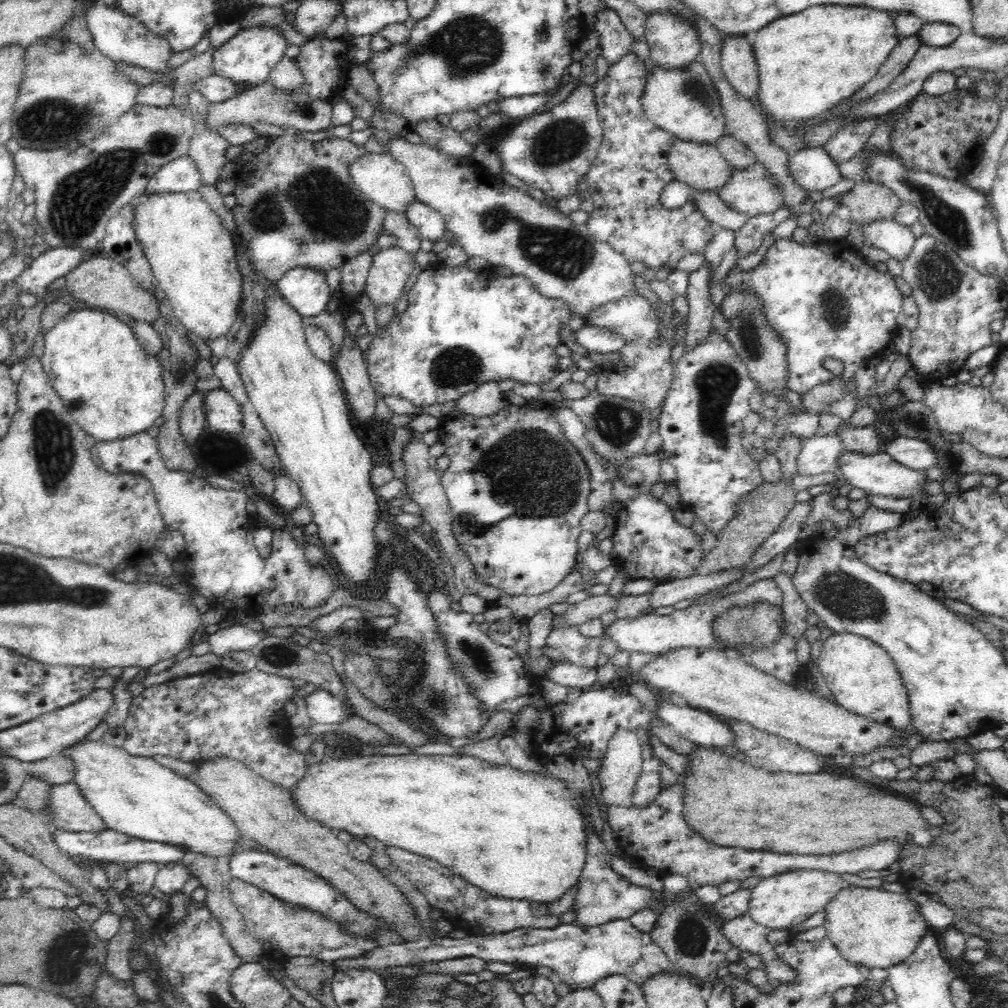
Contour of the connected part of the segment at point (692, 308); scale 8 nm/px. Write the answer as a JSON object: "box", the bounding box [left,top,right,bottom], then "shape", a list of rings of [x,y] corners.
{"box":[684,262,716,352],"shape":[[[704,262],[696,272],[688,274],[688,277],[686,298],[689,304],[689,316],[684,339],[685,352],[702,344],[702,340],[706,340],[706,336],[715,330],[712,326],[712,314],[716,310],[716,305],[712,302],[708,292],[709,268],[707,262]]]}

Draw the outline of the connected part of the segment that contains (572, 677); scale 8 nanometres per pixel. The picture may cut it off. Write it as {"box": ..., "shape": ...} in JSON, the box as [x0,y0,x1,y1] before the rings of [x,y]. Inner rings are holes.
{"box":[543,661,597,690],"shape":[[[564,661],[552,665],[543,677],[568,689],[580,688],[583,690],[593,687],[597,679],[597,672],[596,669],[582,668]]]}

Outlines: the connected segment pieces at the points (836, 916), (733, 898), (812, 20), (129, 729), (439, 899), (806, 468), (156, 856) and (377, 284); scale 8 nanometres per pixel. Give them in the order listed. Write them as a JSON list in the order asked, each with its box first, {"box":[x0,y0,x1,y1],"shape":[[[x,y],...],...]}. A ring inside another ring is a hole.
[{"box":[822,885,931,970],"shape":[[[847,885],[842,888],[841,891],[838,891],[834,898],[830,899],[830,902],[825,906],[826,916],[825,920],[822,924],[824,928],[827,930],[827,937],[834,943],[834,946],[838,948],[840,951],[840,955],[846,958],[846,960],[850,961],[850,963],[858,963],[862,964],[868,969],[872,970],[873,968],[885,968],[893,967],[895,964],[901,963],[903,960],[906,960],[908,956],[910,956],[914,949],[918,946],[920,939],[928,932],[931,928],[929,924],[926,922],[926,919],[921,915],[919,911],[919,907],[917,903],[910,897],[909,891],[905,891],[904,893],[894,893],[888,890],[884,890],[880,887],[873,888],[863,888],[855,885]]]},{"box":[649,888,751,982],"shape":[[[692,888],[680,894],[674,894],[670,902],[662,902],[664,911],[657,916],[657,920],[649,932],[654,944],[666,953],[670,962],[685,972],[687,976],[695,978],[697,982],[706,982],[706,978],[713,975],[724,975],[724,969],[730,964],[726,961],[726,952],[732,947],[730,941],[720,932],[719,924],[743,914],[749,909],[751,889],[740,888],[728,896],[721,896],[714,904],[703,904],[697,899]]]},{"box":[751,5,901,123],"shape":[[[818,5],[773,20],[754,33],[751,39],[759,72],[757,99],[764,111],[779,123],[822,116],[826,110],[854,96],[878,72],[879,66],[900,42],[901,36],[896,32],[895,19],[890,18],[888,11],[846,5]]]},{"box":[123,667,307,790],"shape":[[[255,667],[246,673],[230,674],[224,670],[224,676],[194,674],[150,686],[135,696],[130,704],[130,715],[124,725],[127,736],[123,749],[132,756],[150,758],[154,754],[160,754],[184,762],[193,762],[201,758],[230,757],[244,763],[251,771],[266,780],[291,790],[307,771],[306,755],[294,749],[288,741],[292,729],[284,711],[284,704],[294,695],[296,684],[292,678],[262,672]]]},{"box":[387,847,560,936],"shape":[[[387,847],[392,863],[404,873],[406,879],[424,893],[430,906],[441,910],[442,916],[450,920],[455,928],[474,936],[488,936],[510,932],[517,928],[556,928],[560,915],[548,913],[548,903],[535,903],[529,900],[514,900],[497,897],[453,874],[450,868],[434,862],[425,856]]]},{"box":[797,435,846,479],"shape":[[[814,435],[801,441],[801,450],[797,458],[797,474],[801,479],[833,472],[838,456],[846,450],[840,435]]]},{"box":[53,829,188,864],"shape":[[[53,829],[53,841],[57,847],[72,857],[84,856],[93,861],[109,861],[115,863],[138,863],[154,862],[159,864],[179,862],[188,855],[183,846],[164,844],[152,840],[135,839],[132,836],[123,835],[115,830],[100,830],[98,832],[66,832],[60,829]]]},{"box":[365,248,414,307],"shape":[[[400,248],[382,249],[375,254],[365,288],[371,302],[378,307],[398,302],[413,268],[414,259]]]}]

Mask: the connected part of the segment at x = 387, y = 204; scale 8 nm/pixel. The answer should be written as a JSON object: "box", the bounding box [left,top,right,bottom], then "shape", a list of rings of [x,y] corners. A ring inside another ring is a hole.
{"box":[350,153,417,214],"shape":[[[367,153],[350,164],[350,178],[362,193],[385,210],[405,214],[406,208],[417,200],[407,168],[389,154]]]}

